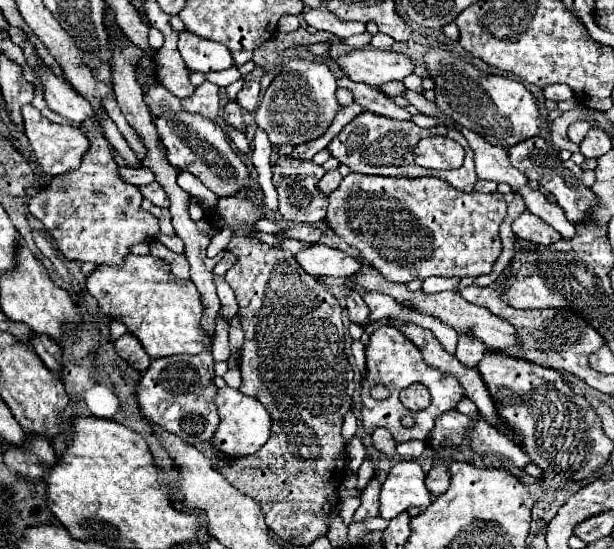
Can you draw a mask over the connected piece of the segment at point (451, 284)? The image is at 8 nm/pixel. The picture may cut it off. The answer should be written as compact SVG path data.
M427 278L423 282L423 292L435 294L435 292L443 292L443 290L455 290L459 286L459 278Z

